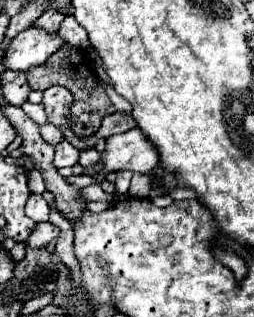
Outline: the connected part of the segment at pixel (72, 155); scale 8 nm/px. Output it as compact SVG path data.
M62 139L56 145L56 155L54 155L54 165L56 167L72 167L74 163L78 163L78 149L74 145L70 145L66 139Z

